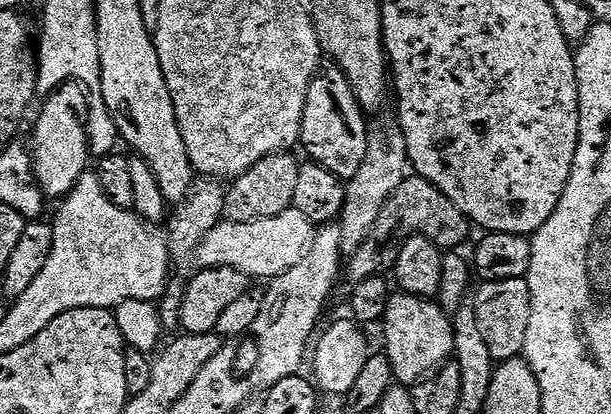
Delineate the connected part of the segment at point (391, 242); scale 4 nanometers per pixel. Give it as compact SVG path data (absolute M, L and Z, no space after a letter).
M407 174L400 189L396 189L396 193L388 197L384 209L380 209L380 217L376 217L376 225L372 225L372 233L368 233L364 245L360 245L360 249L349 256L350 268L345 268L345 278L350 278L349 282L355 284L393 272L399 249L413 235L423 235L443 249L458 249L469 237L470 231L472 232L472 224L466 214L451 199L444 197L436 185L429 183L423 175Z

